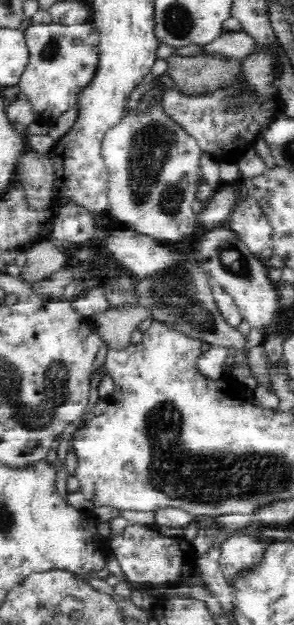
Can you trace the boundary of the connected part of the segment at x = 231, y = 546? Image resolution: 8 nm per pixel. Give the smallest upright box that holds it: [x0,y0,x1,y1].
[220,534,264,583]

